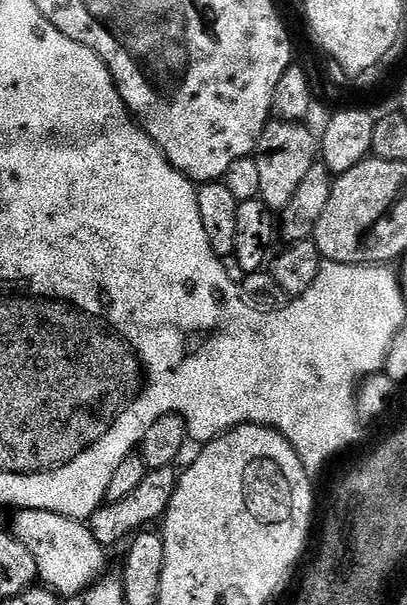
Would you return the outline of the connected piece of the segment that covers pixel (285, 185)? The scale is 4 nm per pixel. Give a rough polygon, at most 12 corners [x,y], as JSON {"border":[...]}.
{"border":[[271,121],[252,157],[260,197],[281,212],[316,165],[302,122]]}

